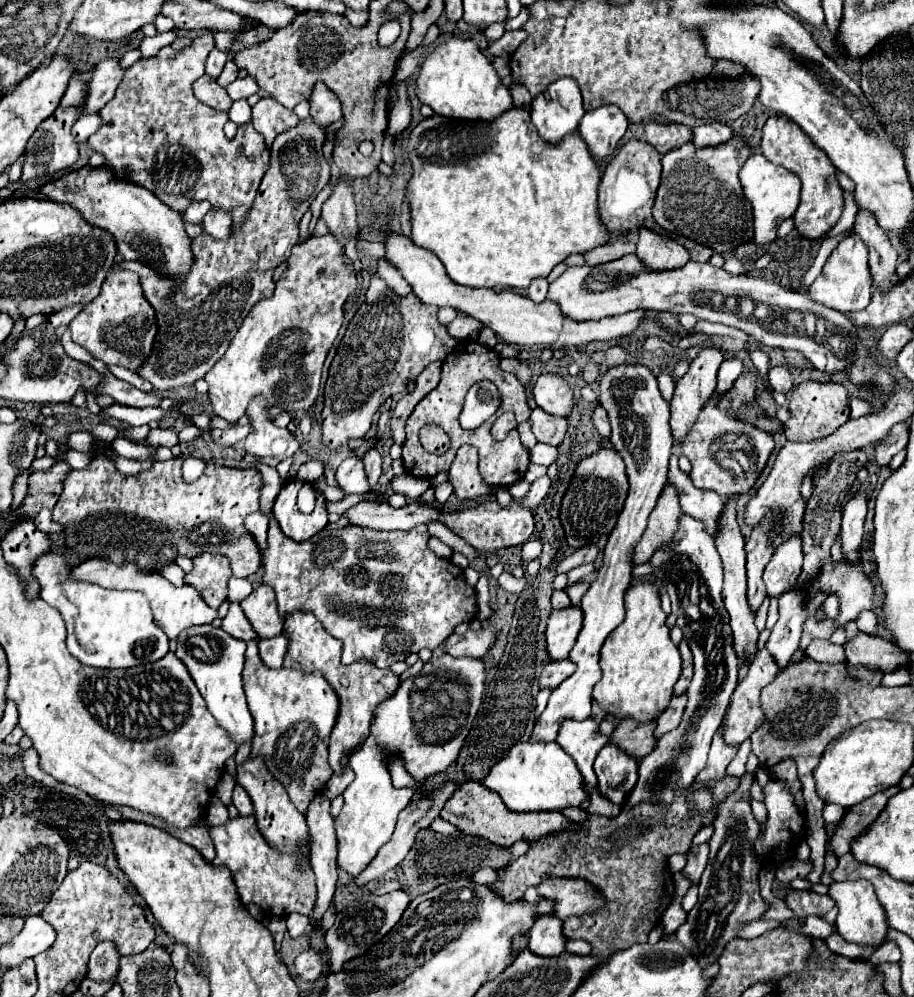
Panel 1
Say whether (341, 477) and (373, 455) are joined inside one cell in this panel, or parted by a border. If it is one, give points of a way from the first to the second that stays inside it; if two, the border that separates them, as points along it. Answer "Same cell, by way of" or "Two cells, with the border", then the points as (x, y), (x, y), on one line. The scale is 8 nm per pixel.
Two cells, with the border (361, 459), (364, 464), (364, 469), (369, 484), (372, 487)

